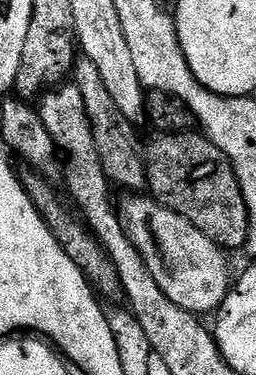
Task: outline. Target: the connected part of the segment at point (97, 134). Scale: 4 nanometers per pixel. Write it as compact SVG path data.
M89 63L85 67L83 76L74 80L74 84L82 92L82 100L86 108L87 118L90 120L91 132L94 136L94 144L98 150L98 156L102 160L102 168L106 172L109 183L117 187L125 186L125 191L140 192L147 187L148 174L144 171L145 155L142 153L142 142L136 139L137 127L122 116L118 106L112 99L102 76L94 65Z

